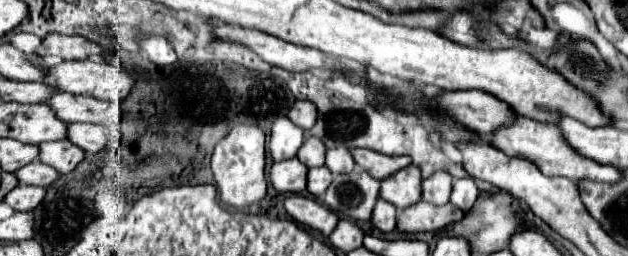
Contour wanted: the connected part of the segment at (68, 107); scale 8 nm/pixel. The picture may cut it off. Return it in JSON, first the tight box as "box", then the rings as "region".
{"box":[49,92,109,124],"region":[[[57,92],[53,98],[49,98],[49,108],[61,118],[63,122],[91,122],[101,124],[107,116],[109,104],[91,96],[73,96],[67,92]]]}

